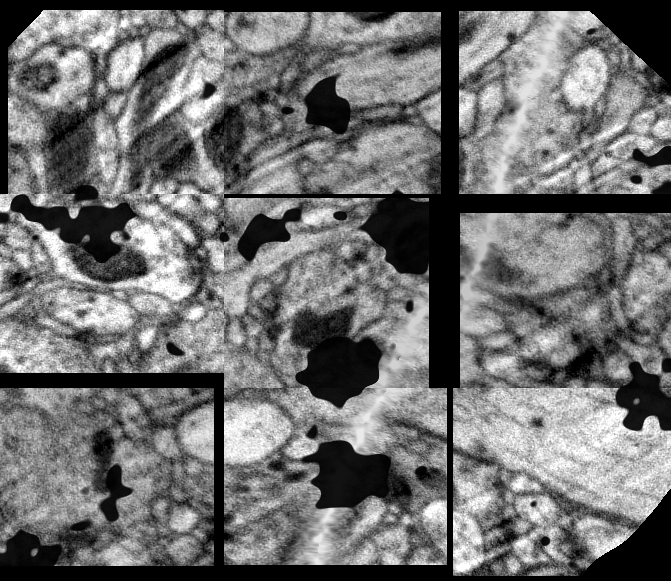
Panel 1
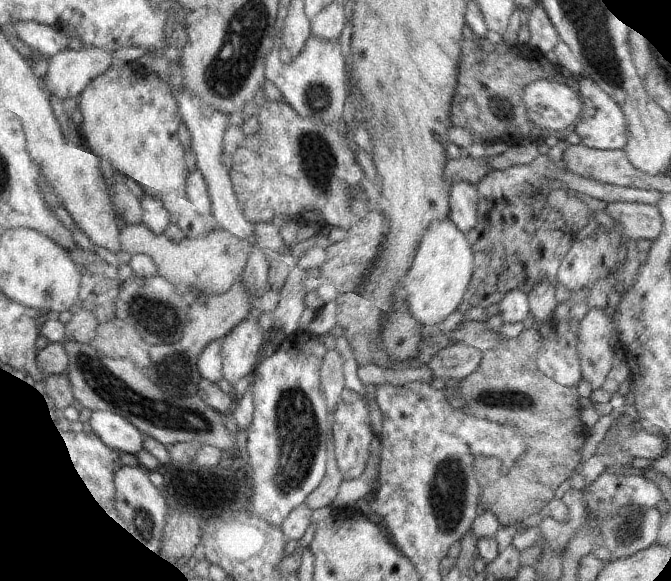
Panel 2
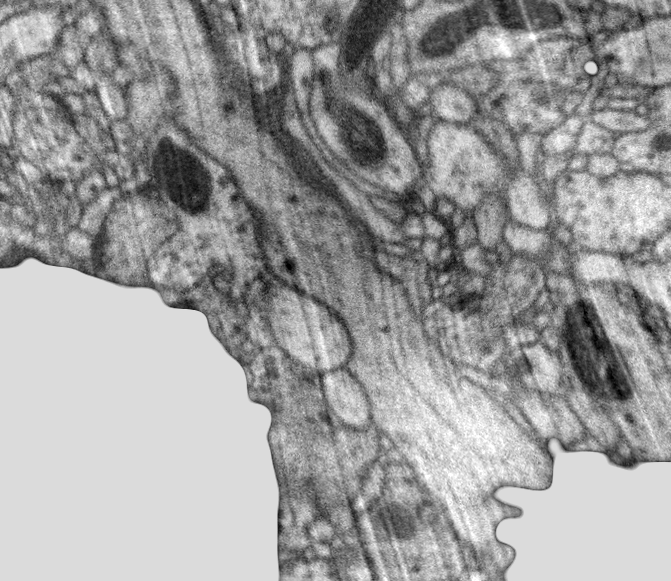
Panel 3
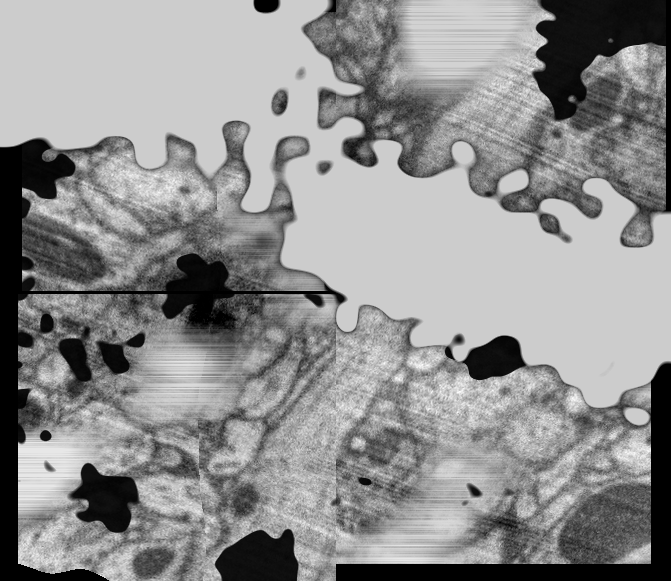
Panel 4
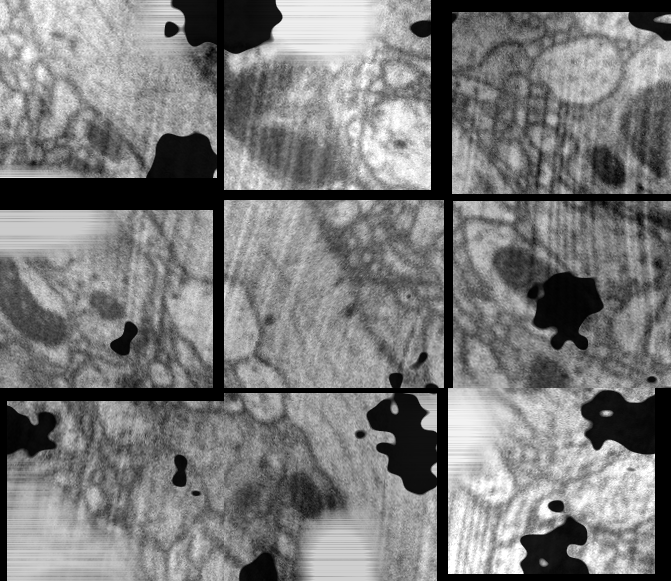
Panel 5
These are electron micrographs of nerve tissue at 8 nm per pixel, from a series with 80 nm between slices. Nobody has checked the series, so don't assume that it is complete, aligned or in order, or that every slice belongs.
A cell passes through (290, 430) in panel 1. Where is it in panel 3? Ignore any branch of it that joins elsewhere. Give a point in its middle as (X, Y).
(302, 327)

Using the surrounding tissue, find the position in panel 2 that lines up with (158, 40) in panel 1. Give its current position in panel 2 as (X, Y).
(85, 392)

